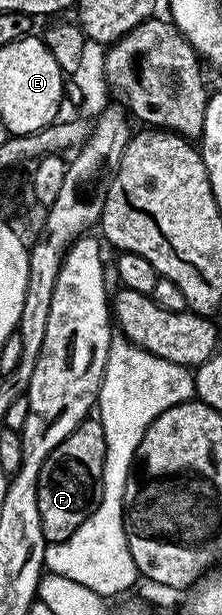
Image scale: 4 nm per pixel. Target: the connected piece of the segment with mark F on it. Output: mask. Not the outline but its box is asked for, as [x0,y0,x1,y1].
[38,416,105,543]

